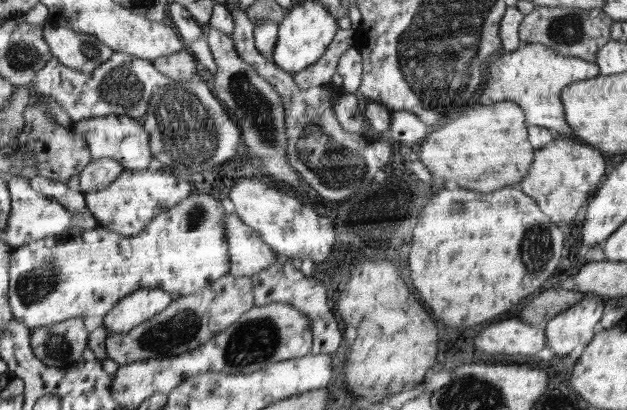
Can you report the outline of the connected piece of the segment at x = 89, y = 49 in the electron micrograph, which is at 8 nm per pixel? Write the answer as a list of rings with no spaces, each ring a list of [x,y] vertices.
[[[45,22],[42,28],[52,56],[69,68],[89,74],[100,64],[106,63],[114,53],[96,36],[76,31],[68,25],[53,26]]]

